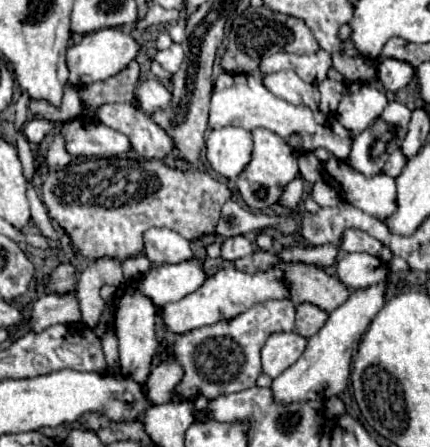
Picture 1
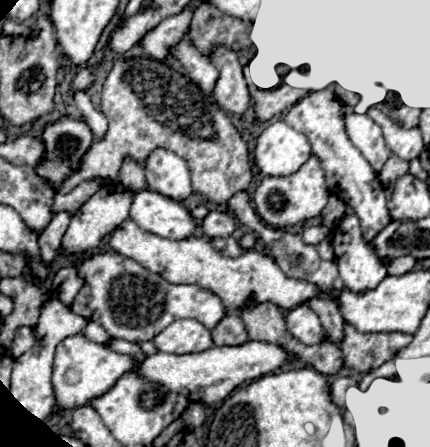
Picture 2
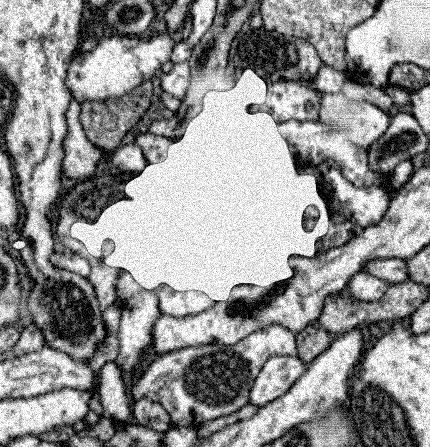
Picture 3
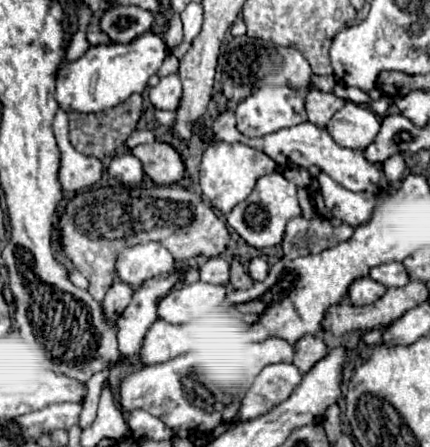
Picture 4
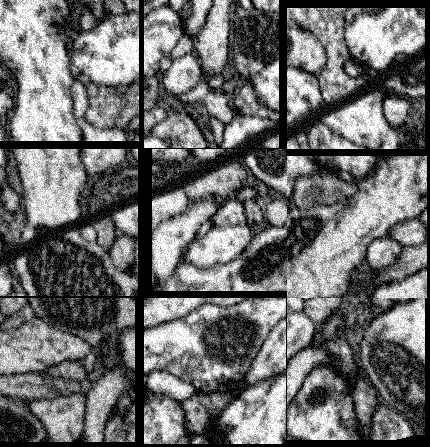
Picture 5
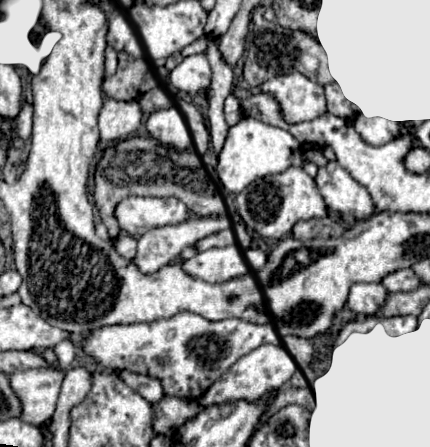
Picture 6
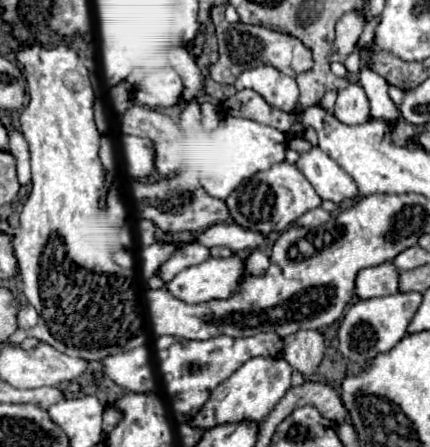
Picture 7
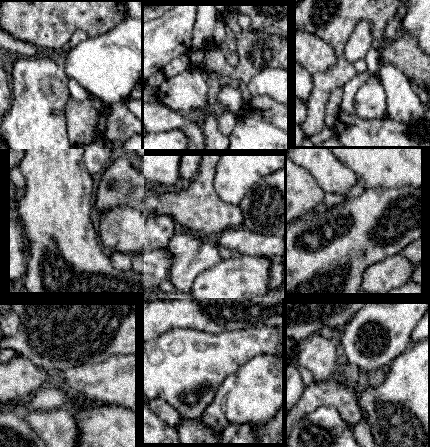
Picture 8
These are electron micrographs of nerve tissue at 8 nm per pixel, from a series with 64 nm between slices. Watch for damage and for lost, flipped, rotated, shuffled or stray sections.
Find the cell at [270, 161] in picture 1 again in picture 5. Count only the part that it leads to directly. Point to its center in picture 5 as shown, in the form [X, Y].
[279, 161]

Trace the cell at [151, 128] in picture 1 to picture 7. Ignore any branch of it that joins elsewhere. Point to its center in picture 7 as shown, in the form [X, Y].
[168, 142]

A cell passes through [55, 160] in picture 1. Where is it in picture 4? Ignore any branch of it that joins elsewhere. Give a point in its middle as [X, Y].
[78, 172]

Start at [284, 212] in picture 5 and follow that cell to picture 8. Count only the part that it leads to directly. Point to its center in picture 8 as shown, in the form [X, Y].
[276, 268]

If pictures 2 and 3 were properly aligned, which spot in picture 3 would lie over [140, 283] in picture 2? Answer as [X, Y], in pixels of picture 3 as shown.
[210, 360]

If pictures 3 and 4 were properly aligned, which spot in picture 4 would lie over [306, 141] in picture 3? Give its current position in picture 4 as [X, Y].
[295, 146]

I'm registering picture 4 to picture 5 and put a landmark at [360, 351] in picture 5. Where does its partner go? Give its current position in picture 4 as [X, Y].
[345, 407]

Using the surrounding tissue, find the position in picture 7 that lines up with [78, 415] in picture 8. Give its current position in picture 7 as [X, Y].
[107, 404]

